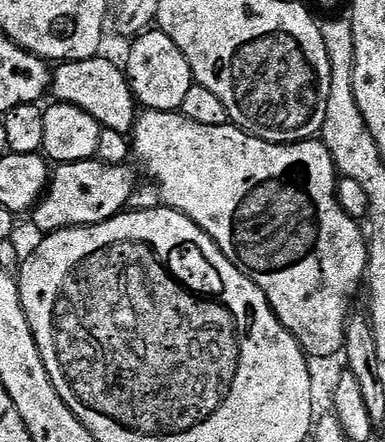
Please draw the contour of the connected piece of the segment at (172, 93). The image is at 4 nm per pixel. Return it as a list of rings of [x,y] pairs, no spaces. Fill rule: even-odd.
[[[159,30],[141,32],[131,44],[126,75],[137,105],[154,112],[179,112],[186,93],[194,83],[190,62],[186,62],[186,54],[182,54],[182,50],[174,46],[172,39]]]

